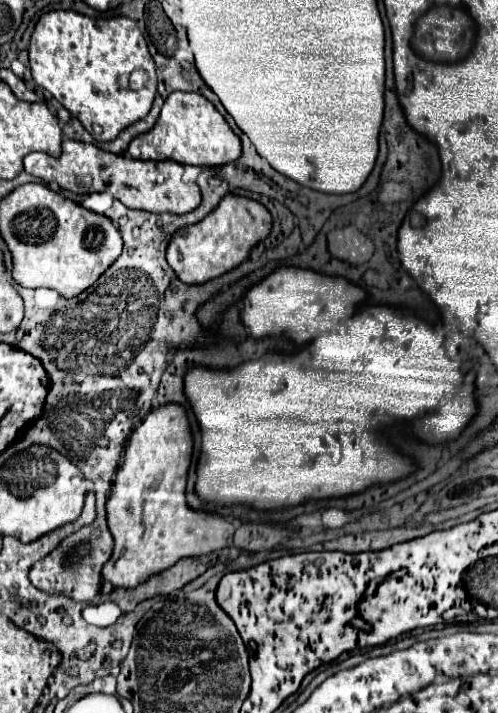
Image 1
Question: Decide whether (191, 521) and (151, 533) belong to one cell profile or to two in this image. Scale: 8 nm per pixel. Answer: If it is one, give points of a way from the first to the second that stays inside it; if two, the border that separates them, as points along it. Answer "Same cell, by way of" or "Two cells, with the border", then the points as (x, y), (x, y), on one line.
Same cell, by way of (166, 525)

